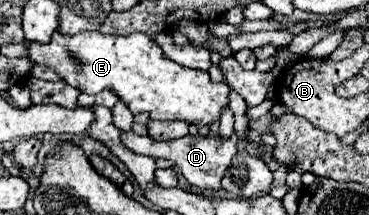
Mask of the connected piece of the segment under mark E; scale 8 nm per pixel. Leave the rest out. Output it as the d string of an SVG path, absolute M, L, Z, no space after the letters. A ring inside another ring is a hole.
M57 30L53 32L51 42L47 44L27 42L27 52L35 64L51 68L53 72L59 74L61 80L75 86L77 90L87 92L87 94L99 94L101 90L113 90L133 114L149 114L151 120L185 120L185 122L211 124L213 120L219 120L221 108L227 106L229 102L229 86L225 82L213 84L209 80L209 72L185 68L165 58L161 46L157 46L155 40L149 38L147 34L111 36L103 32L79 32L75 36L67 36Z

